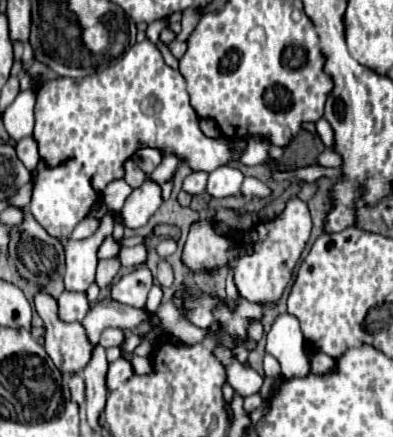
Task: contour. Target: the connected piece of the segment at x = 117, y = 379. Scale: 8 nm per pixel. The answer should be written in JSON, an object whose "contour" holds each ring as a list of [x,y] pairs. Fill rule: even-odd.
{"contour":[[[120,356],[116,362],[110,364],[110,370],[106,376],[106,386],[108,386],[108,390],[114,390],[120,382],[126,382],[132,376],[134,376],[132,364],[124,356]]]}

